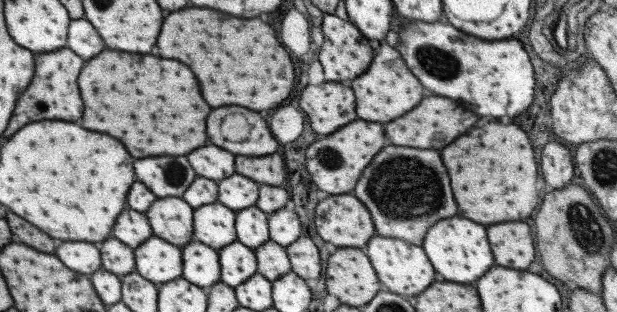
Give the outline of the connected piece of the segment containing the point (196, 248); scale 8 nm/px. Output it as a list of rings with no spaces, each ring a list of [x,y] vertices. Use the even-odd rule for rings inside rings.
[[[188,243],[182,247],[182,271],[185,281],[207,290],[220,282],[217,250],[202,243]]]

